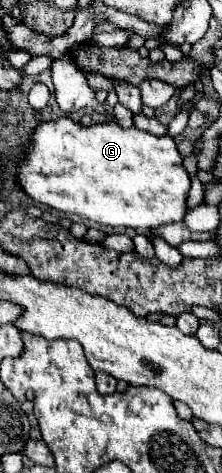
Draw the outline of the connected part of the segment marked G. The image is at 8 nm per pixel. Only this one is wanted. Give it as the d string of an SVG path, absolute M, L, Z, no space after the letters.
M67 116L55 122L41 122L37 126L27 160L17 172L17 182L35 202L57 208L59 212L77 214L115 228L123 226L145 230L157 230L165 224L183 222L187 214L187 196L191 190L189 172L185 170L183 156L179 154L171 136L153 136L135 126L125 130L115 122L91 124L83 128Z

